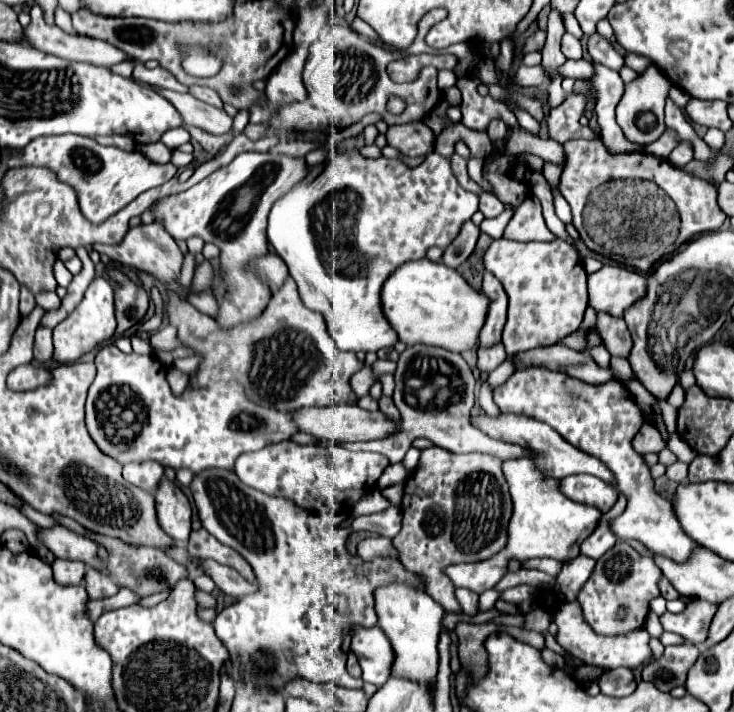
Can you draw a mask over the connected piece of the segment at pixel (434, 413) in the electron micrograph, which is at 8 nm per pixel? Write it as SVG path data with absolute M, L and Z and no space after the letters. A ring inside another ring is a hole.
M413 344L407 346L405 352L399 356L397 370L395 370L395 406L401 412L401 434L387 438L387 440L373 440L373 442L363 442L363 450L367 452L379 452L389 458L389 462L401 462L407 450L411 448L411 442L415 438L427 438L435 446L445 448L455 454L467 454L467 452L485 452L493 454L501 460L505 458L519 458L519 456L529 456L529 452L521 446L513 446L507 442L497 442L489 438L485 432L475 428L469 420L469 412L473 406L473 388L475 388L475 376L467 362L453 352L447 352L443 348L435 346L425 346L425 344ZM439 360L449 364L451 374L451 384L445 388L437 388L437 378L439 378Z

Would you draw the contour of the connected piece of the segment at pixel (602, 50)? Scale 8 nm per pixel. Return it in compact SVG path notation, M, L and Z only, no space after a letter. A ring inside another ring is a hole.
M597 32L593 36L589 36L587 50L589 50L593 62L599 62L613 70L619 70L623 66L623 56L619 56L619 52L609 44L609 40Z

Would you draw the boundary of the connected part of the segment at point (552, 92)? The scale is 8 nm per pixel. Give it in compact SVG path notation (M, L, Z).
M555 74L553 80L549 82L547 90L549 90L549 100L563 100L563 98L565 98L565 92L563 92L563 88L561 88L561 78L559 78L557 74Z

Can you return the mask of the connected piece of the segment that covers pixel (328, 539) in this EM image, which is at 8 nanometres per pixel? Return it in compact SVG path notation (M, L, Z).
M211 470L209 474L197 474L191 482L191 494L195 498L203 528L219 542L235 548L251 564L261 586L257 594L245 596L237 604L223 608L215 618L217 638L229 650L229 660L225 662L227 676L241 682L253 682L259 688L269 688L275 692L283 692L285 684L299 676L319 684L333 682L343 688L361 688L363 680L355 680L345 670L347 654L343 652L343 634L349 626L371 628L377 624L377 614L373 608L373 590L377 586L409 580L413 586L423 588L421 582L411 576L399 560L375 558L371 562L363 562L359 556L351 556L345 548L345 540L358 530L351 530L351 526L321 528L317 514L297 510L285 500L269 498L267 494L237 482L233 470Z

